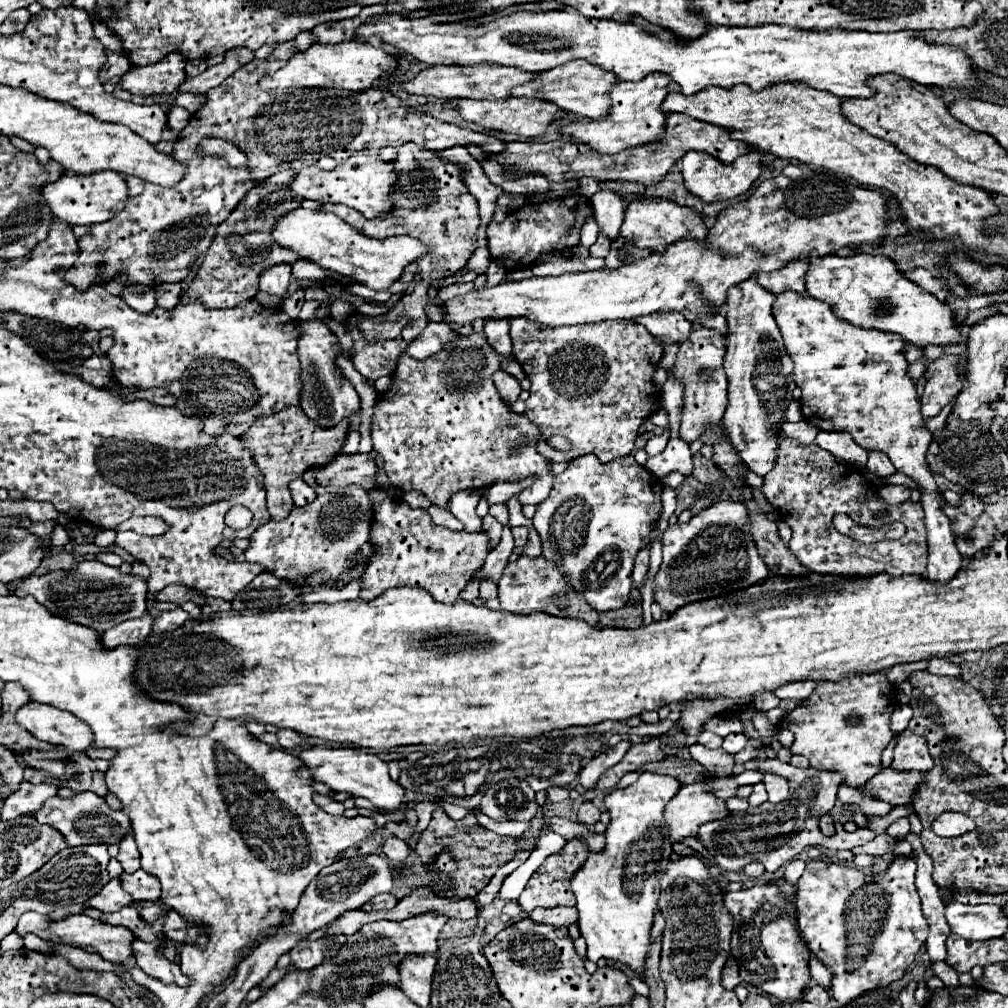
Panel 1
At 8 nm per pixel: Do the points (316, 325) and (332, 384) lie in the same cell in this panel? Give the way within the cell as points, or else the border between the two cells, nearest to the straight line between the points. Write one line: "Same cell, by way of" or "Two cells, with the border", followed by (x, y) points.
Same cell, by way of (314, 349)

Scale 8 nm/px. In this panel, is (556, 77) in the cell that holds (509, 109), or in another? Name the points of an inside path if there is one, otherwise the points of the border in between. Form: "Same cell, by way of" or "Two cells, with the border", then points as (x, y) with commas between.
Two cells, with the border (511, 96), (546, 100), (547, 102), (552, 102), (553, 104), (556, 104), (561, 110), (564, 110), (565, 114)

